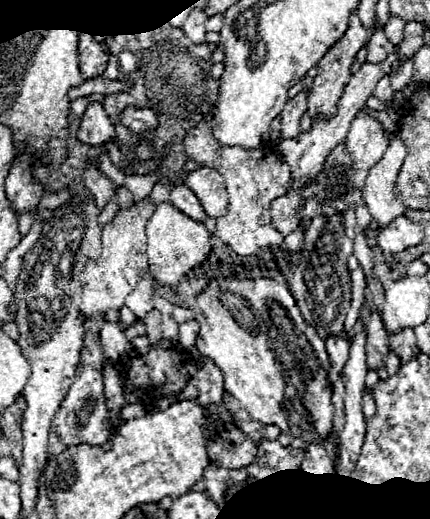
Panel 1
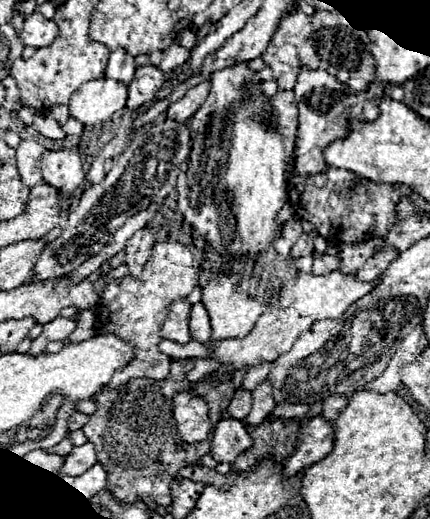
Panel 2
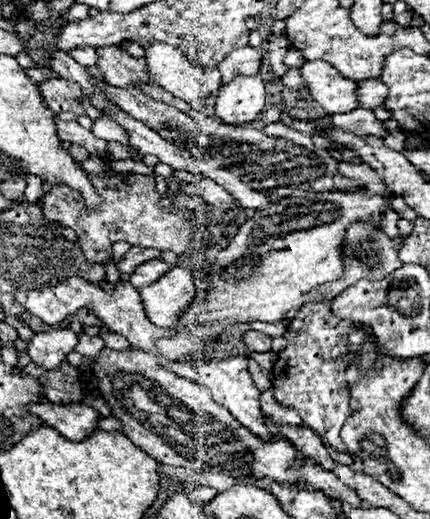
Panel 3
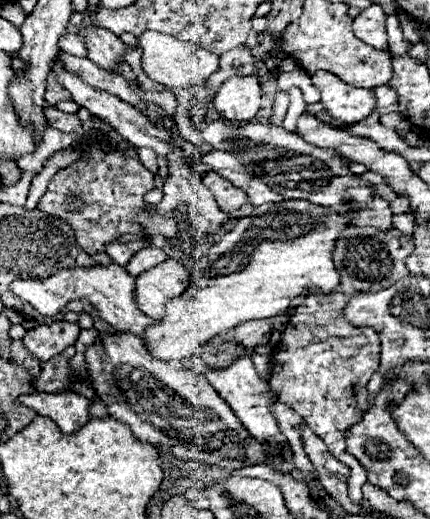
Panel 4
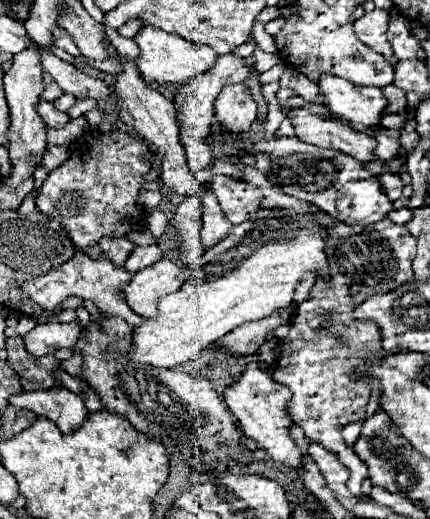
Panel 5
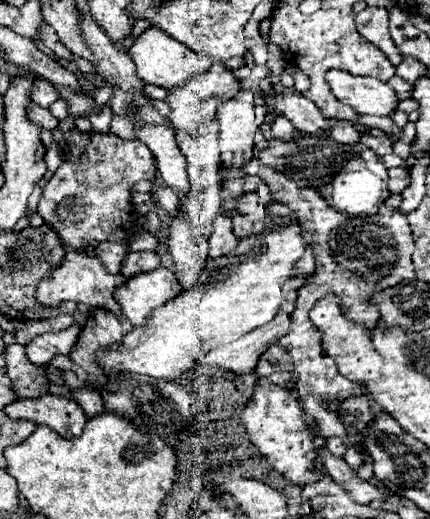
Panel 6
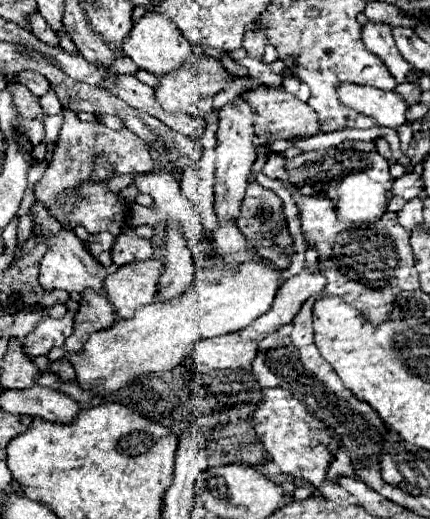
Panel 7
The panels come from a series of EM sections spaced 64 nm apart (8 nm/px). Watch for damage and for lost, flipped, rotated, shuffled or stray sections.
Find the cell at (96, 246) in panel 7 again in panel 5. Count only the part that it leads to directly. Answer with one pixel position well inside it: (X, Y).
(116, 249)

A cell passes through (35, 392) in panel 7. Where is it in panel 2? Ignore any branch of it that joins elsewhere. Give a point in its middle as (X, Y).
(316, 440)

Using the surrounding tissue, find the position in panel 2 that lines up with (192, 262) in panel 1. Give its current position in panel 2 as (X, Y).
(234, 271)

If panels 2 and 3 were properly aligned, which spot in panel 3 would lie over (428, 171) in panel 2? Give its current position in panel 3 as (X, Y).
(373, 420)

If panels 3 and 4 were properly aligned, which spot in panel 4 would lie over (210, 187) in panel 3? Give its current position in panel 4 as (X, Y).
(209, 180)

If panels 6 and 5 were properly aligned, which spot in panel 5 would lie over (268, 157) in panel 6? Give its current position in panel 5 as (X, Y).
(270, 165)

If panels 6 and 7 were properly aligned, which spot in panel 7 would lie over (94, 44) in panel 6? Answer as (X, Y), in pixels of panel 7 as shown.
(92, 36)

